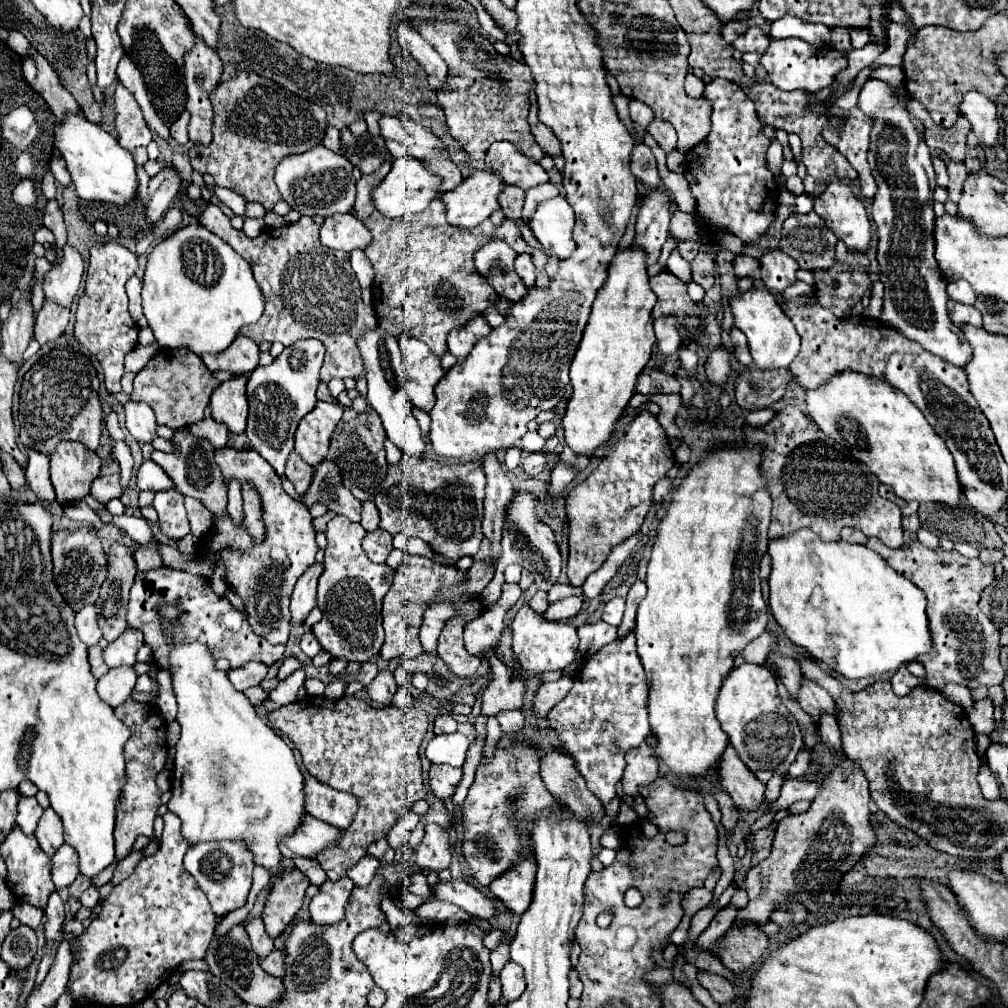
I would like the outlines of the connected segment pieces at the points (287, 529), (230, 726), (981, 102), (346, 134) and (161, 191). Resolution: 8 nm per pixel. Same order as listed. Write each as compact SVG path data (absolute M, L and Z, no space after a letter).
M230 447L216 451L216 465L222 469L226 481L232 477L240 481L252 481L262 497L264 509L264 523L268 529L266 539L260 545L254 545L246 525L236 527L230 517L222 521L214 521L214 531L204 537L204 547L200 557L210 561L212 567L216 563L224 563L228 569L228 583L238 591L244 601L248 621L260 637L270 643L286 645L290 635L290 595L298 577L314 563L314 555L318 545L314 541L316 531L312 527L312 515L306 505L294 501L284 489L280 477L274 469L262 459L258 453L250 451L236 451Z
M162 605L160 625L170 645L168 669L172 675L172 687L178 701L178 723L182 725L182 737L176 745L174 771L172 771L172 797L168 809L182 819L182 835L190 843L200 841L244 841L254 853L254 863L264 865L270 875L280 873L282 853L278 843L292 833L304 811L304 775L296 765L292 749L278 737L254 711L254 705L236 691L226 671L218 671L210 649L202 643L178 643L174 641L174 627L178 625L178 609L174 605Z
M968 91L960 103L958 113L970 121L972 131L982 143L992 147L998 141L1000 125L996 117L996 105L988 97L978 91Z
M342 129L340 143L342 143L340 155L344 155L362 173L374 173L384 159L394 161L390 151L386 149L384 139L374 137L368 131L364 135L356 137L356 135L352 135L350 129Z
M166 169L166 171L162 171L150 179L148 205L146 205L146 221L148 223L154 225L158 219L162 219L162 215L168 211L170 203L178 195L180 183L182 183L180 175L176 175L170 169Z

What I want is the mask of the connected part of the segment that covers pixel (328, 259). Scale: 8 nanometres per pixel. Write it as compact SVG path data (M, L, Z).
M212 203L204 207L198 221L228 241L238 255L252 265L254 279L262 287L266 301L264 315L256 323L244 325L242 335L256 343L280 341L284 347L306 337L320 339L326 347L322 383L328 383L334 377L358 379L364 373L362 359L356 349L356 337L376 325L376 313L370 305L362 303L360 285L350 267L350 255L324 247L320 243L318 225L310 217L300 217L300 221L278 229L266 227L254 239L236 231L220 207Z

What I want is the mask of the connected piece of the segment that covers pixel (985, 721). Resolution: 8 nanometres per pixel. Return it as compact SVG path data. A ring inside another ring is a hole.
M990 699L976 701L974 707L966 715L968 715L968 721L976 733L990 735L990 731L994 729L994 723L996 723L994 721L994 705Z

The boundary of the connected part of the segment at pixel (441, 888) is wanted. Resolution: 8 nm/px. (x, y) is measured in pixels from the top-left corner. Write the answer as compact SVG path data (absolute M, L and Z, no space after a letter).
M452 879L448 883L438 883L436 897L456 903L458 907L462 907L464 911L468 911L472 917L478 919L494 919L498 915L494 901L486 893L464 881Z

